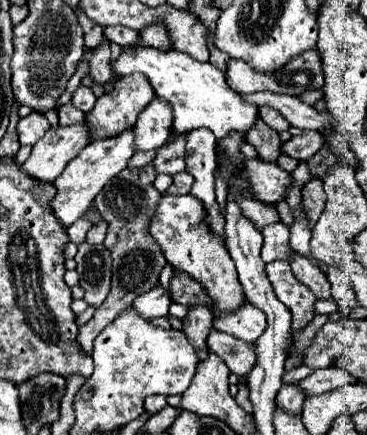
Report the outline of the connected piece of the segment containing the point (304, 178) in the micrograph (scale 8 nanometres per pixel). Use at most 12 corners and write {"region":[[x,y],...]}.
{"region":[[304,161],[292,171],[294,183],[308,183],[312,179]]}

